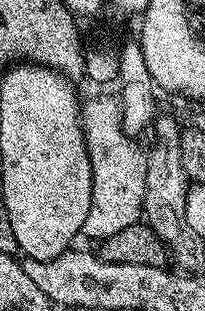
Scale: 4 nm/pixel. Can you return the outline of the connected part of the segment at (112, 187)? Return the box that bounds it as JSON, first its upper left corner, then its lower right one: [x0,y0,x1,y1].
[82,96,147,242]

